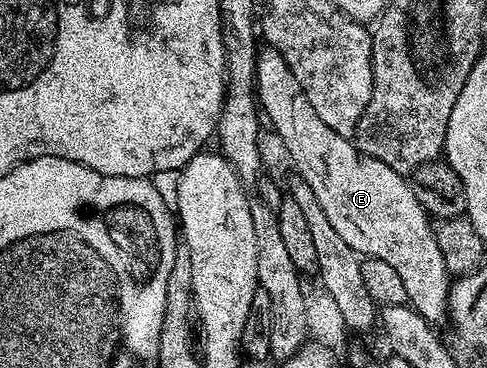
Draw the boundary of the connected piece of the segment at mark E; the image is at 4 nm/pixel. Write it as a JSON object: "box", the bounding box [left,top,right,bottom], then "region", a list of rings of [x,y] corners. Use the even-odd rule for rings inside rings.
{"box":[256,45,451,324],"region":[[[268,45],[262,46],[257,52],[256,101],[264,118],[269,118],[270,125],[277,130],[290,161],[297,166],[294,167],[296,174],[301,175],[307,185],[311,185],[315,197],[319,197],[319,205],[323,205],[323,213],[327,213],[327,221],[335,225],[339,237],[343,237],[343,241],[347,241],[347,245],[351,245],[358,256],[387,261],[387,265],[391,265],[391,269],[395,269],[395,273],[399,273],[403,280],[409,298],[408,306],[418,311],[427,322],[444,324],[449,314],[451,276],[433,236],[433,223],[417,199],[414,184],[406,176],[391,169],[391,165],[362,155],[352,138],[331,129],[331,125],[325,125],[319,113],[311,109],[311,101],[307,101],[287,61],[283,61],[281,54]]]}

